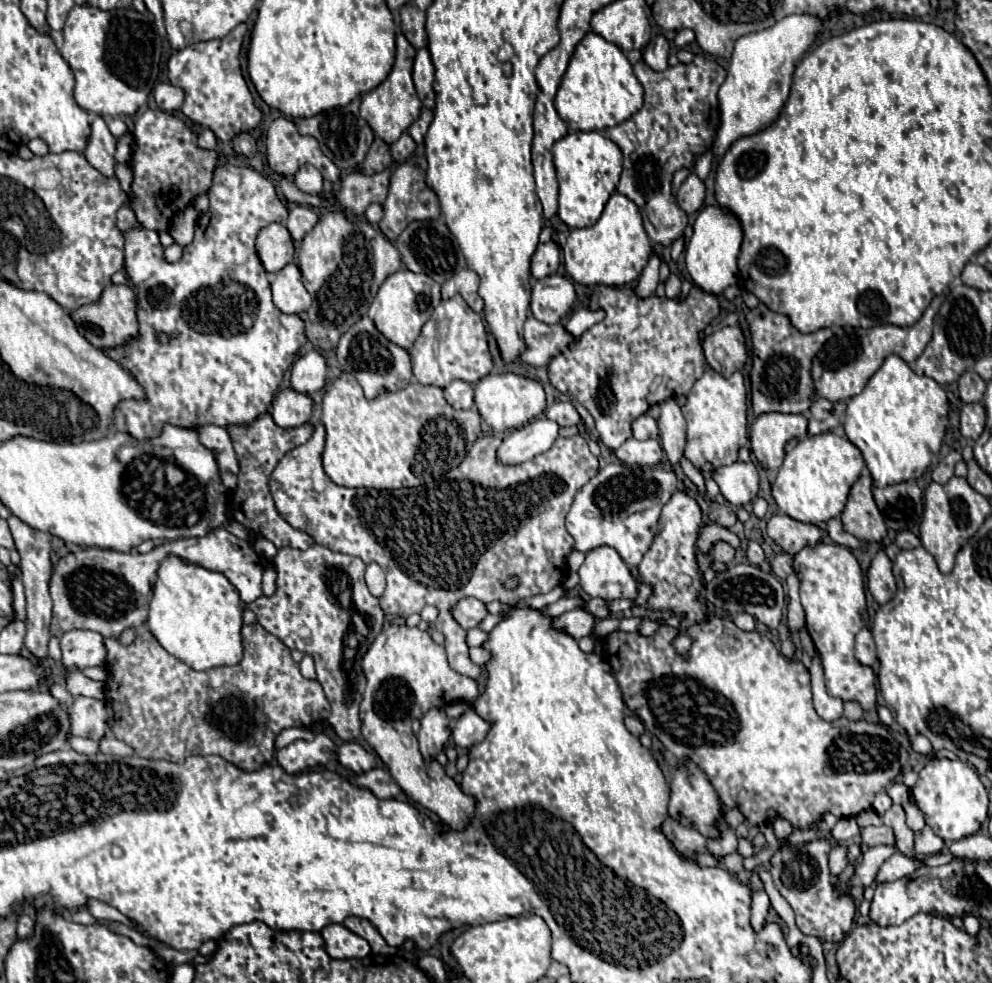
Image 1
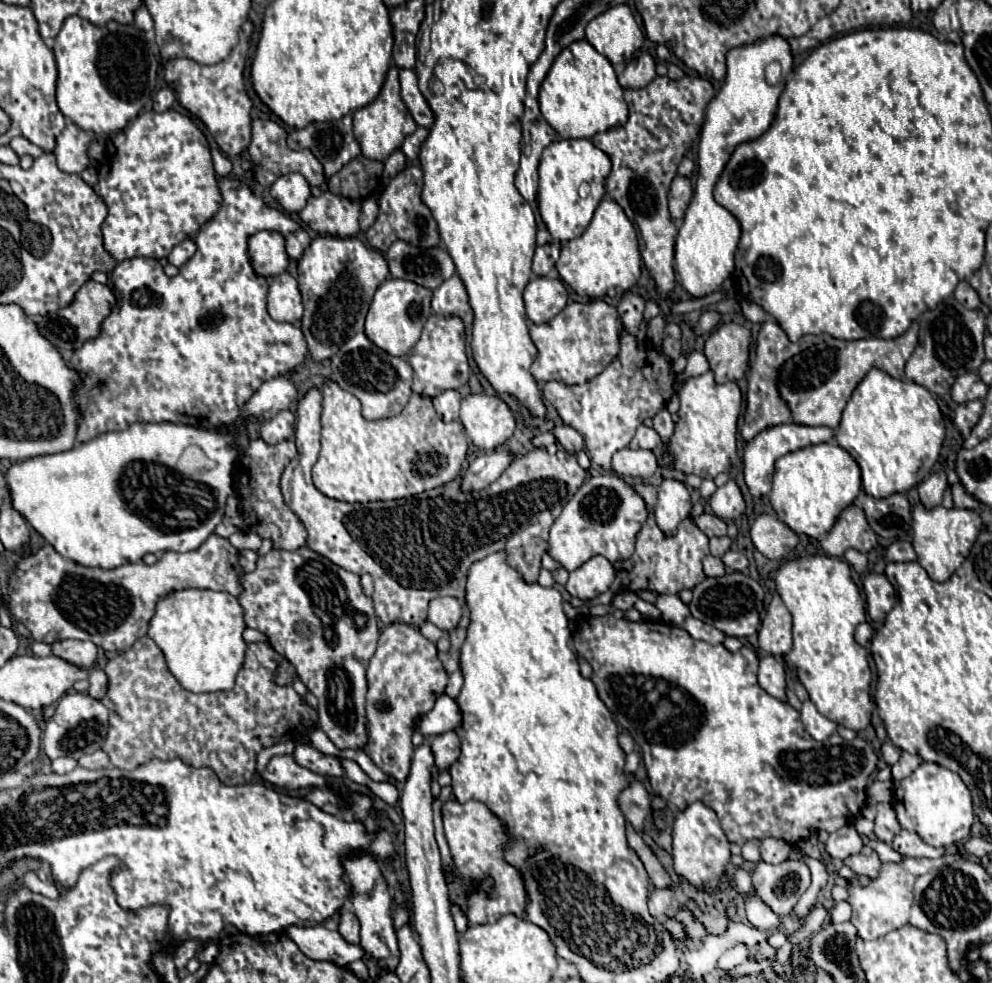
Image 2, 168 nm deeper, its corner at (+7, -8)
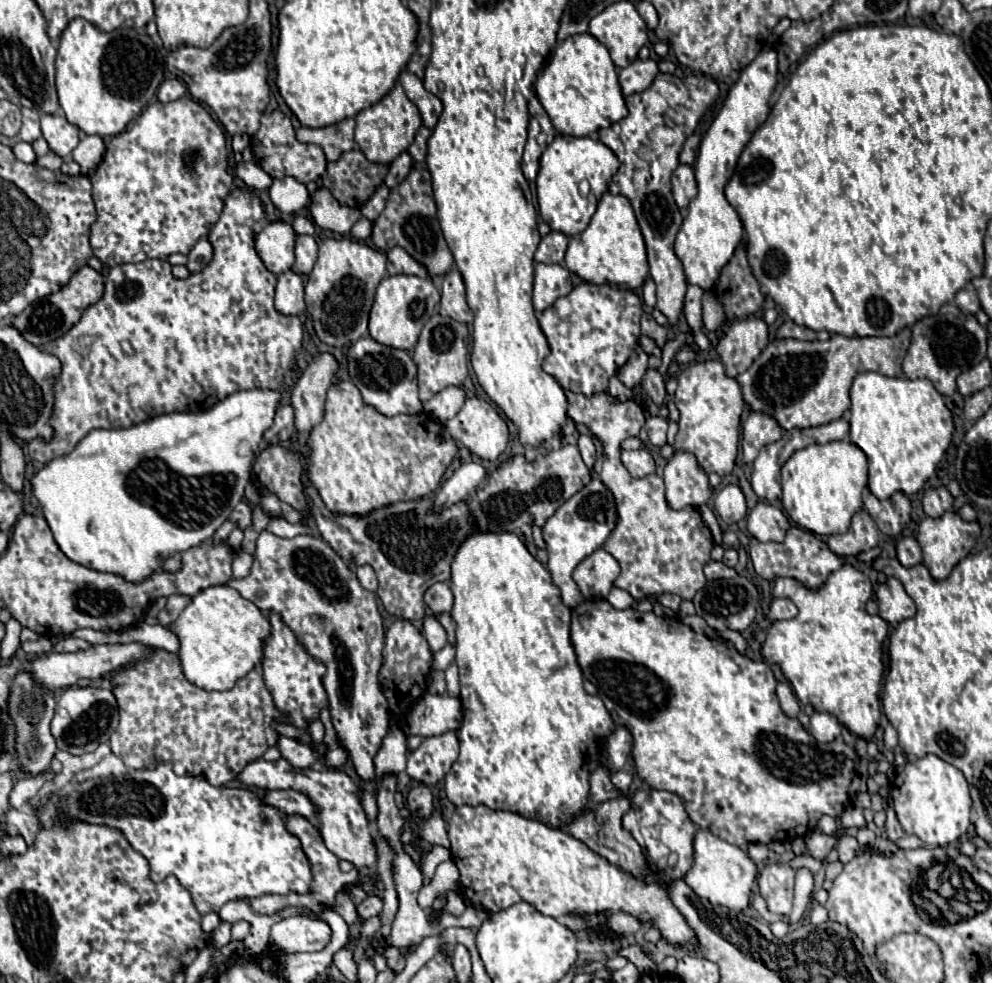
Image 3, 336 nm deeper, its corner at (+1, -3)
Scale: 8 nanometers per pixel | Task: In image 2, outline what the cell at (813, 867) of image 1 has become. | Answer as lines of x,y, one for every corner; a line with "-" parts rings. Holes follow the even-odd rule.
787,858
781,864
759,862
753,870
753,888
757,896
779,916
789,916
793,912
793,906
809,884
809,866
803,858

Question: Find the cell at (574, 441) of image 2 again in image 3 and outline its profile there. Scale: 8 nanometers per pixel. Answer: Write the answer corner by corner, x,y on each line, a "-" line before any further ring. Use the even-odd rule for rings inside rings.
581,435
579,437
579,451
581,451
581,457
583,457
585,465
589,469
593,469
593,463
595,463
595,445
593,445
589,435

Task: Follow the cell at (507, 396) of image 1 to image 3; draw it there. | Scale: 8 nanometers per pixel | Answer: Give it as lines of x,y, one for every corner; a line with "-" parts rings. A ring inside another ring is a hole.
469,397
469,399
465,399
465,405
461,407
461,411
453,419
443,423
441,437
443,439
453,439
459,447
467,447
479,459
495,461
507,447
509,429
507,429
505,419
497,413
497,409
491,403
487,403
483,399
477,399
477,397

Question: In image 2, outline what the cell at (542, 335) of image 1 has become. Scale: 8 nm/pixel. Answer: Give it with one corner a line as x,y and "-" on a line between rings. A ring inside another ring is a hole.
605,302
593,304
569,304
553,322
531,324
529,334
537,346
537,358
531,366
531,374
537,382
559,380
565,384
581,384
597,376
609,362
617,356
619,350
619,330
621,318
617,310

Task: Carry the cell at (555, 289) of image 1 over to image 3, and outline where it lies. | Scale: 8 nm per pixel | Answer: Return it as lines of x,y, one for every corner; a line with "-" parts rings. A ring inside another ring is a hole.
535,265
535,289
533,289
533,305
535,311
545,311
555,303
555,299
571,293
571,273
559,265

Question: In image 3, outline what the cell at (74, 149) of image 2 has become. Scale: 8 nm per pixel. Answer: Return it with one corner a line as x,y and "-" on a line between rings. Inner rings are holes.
51,113
41,115
41,133
51,151
55,151
59,157
71,155
71,149
79,143
79,129
71,125
63,113

